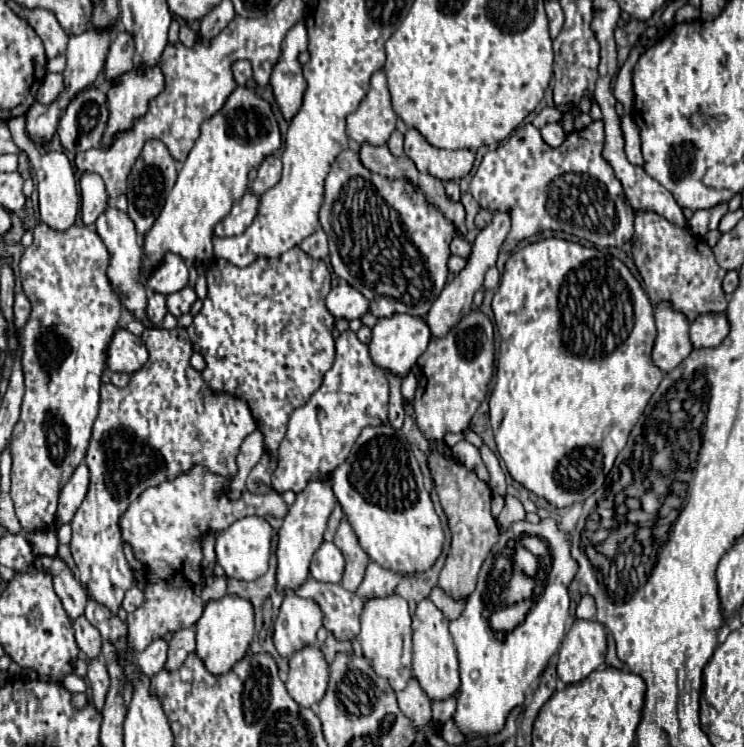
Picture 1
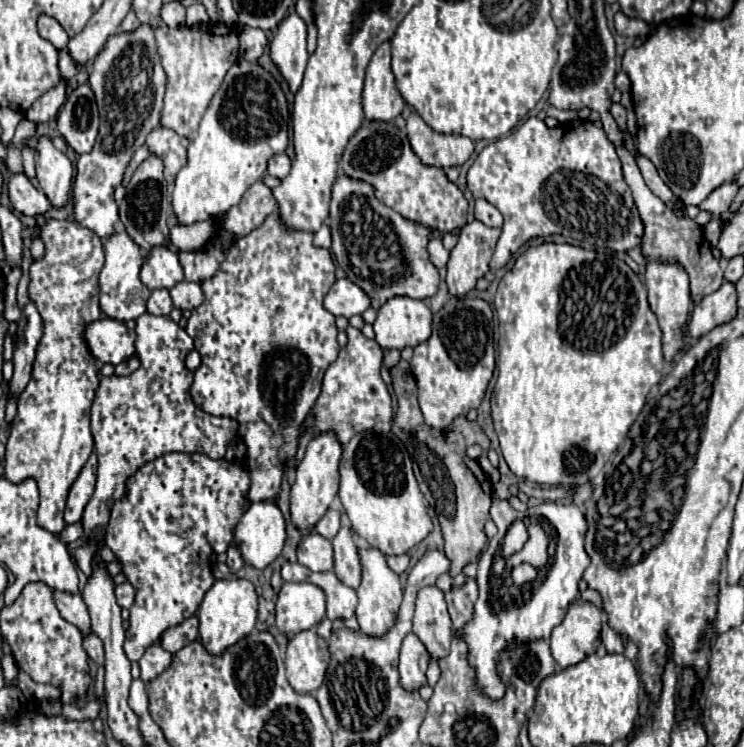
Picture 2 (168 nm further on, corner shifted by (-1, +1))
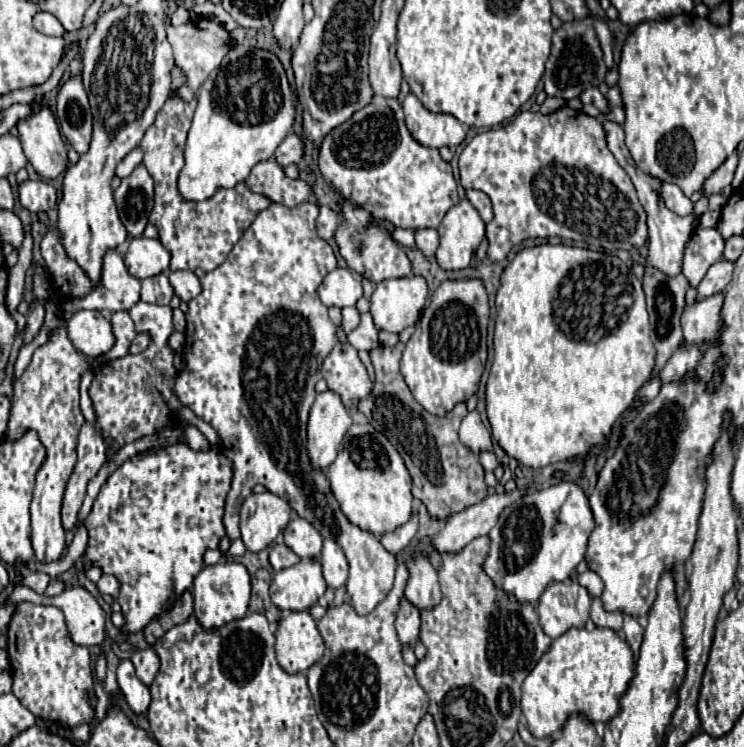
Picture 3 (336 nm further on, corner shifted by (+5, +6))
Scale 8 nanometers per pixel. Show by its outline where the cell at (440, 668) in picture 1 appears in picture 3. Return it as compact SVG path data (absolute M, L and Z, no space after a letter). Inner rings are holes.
M414 549L412 559L408 561L410 569L410 579L406 585L406 599L416 607L416 609L432 609L436 603L440 603L442 593L438 585L438 573L430 565L430 561Z

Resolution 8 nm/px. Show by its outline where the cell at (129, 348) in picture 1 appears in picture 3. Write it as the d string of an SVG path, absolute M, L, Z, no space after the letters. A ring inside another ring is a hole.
M76 311L68 317L66 329L74 347L88 357L106 355L116 343L112 323L100 311Z

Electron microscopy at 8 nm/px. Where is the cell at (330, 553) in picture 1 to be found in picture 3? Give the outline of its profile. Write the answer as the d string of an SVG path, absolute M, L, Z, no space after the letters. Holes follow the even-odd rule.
M292 519L284 529L284 543L302 559L318 559L322 551L322 535L306 519Z

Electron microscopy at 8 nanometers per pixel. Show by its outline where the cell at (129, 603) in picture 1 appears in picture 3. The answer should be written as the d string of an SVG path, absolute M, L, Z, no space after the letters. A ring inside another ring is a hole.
M102 575L102 579L96 583L96 587L100 593L108 593L114 599L118 599L118 595L120 595L120 581L112 575Z

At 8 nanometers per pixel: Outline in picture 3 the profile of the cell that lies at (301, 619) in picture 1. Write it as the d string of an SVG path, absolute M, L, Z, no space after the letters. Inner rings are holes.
M302 559L274 575L270 599L280 611L308 611L318 603L324 591L326 583L320 563L314 559Z

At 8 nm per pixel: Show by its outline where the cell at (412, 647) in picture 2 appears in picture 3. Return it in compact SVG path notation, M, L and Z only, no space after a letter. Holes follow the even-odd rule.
M402 599L396 615L396 633L402 647L414 647L420 635L420 613L406 599Z

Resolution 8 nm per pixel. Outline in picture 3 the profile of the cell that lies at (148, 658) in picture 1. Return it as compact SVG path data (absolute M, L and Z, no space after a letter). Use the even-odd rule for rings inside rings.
M146 647L146 649L136 649L130 657L130 661L134 663L136 667L136 675L138 679L144 683L144 685L150 685L160 669L160 659L156 655L156 651L152 647Z

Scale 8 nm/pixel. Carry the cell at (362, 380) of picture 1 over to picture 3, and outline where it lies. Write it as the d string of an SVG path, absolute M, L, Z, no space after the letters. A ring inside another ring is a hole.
M338 341L334 345L320 371L328 389L340 395L348 411L354 411L356 403L366 399L368 391L372 391L372 379L358 357L358 349L354 349L348 341Z

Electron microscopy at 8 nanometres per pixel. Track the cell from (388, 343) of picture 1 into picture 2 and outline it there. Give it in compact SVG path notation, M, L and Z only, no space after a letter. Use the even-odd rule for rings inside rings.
M392 296L378 310L374 322L376 342L384 348L398 348L420 344L430 338L432 312L424 300L414 300L408 296Z

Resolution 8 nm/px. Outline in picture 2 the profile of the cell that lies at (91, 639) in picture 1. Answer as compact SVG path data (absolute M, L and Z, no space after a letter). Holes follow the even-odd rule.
M52 590L54 596L54 604L60 612L60 616L64 620L68 620L70 624L74 624L82 634L90 632L90 616L88 616L88 608L82 600L80 594L70 594L70 592L60 592L60 590Z

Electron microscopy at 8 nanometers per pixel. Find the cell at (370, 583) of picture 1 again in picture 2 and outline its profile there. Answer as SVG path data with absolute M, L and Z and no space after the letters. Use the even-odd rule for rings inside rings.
M402 554L402 556L388 556L386 560L388 560L388 564L390 564L390 568L392 568L394 572L402 574L402 572L408 568L410 556L408 556L408 554Z

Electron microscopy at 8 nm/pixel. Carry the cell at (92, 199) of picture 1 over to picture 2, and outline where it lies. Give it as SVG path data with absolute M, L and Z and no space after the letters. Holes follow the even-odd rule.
M140 24L132 32L110 36L92 62L90 88L94 90L100 112L100 132L92 152L82 154L76 162L76 178L72 186L74 222L90 228L100 238L110 238L114 234L114 224L118 222L114 188L122 182L134 150L142 146L152 128L160 124L160 112L164 106L166 72L156 50L154 28L150 24Z

